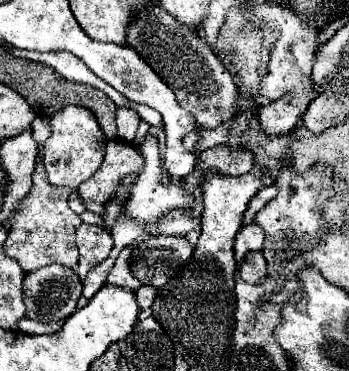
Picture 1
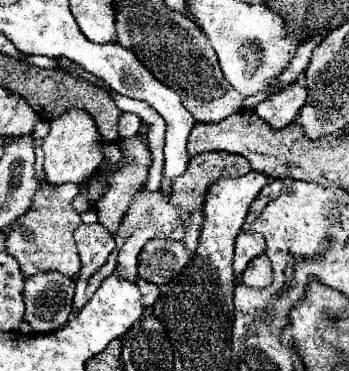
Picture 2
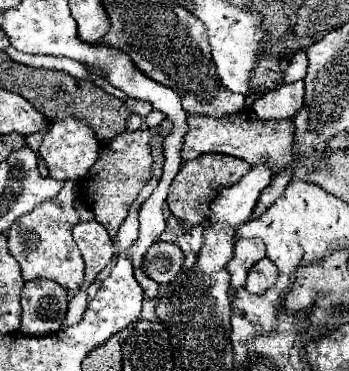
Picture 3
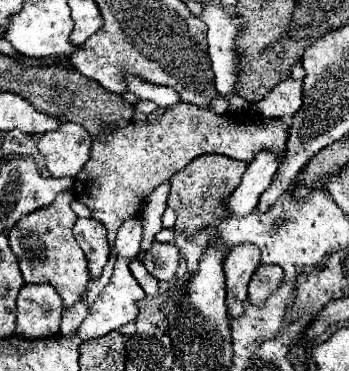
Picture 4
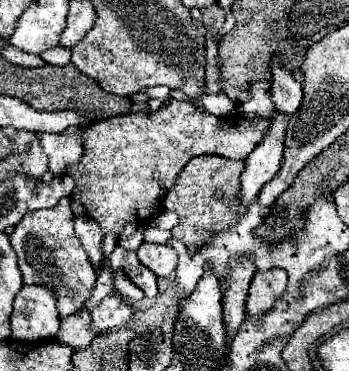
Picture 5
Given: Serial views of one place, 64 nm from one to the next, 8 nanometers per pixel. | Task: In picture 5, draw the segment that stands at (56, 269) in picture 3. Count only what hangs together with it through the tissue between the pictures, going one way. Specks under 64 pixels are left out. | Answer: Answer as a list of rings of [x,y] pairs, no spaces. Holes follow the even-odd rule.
[[[70,198],[60,200],[60,204],[56,204],[54,208],[28,212],[12,230],[10,242],[14,252],[18,254],[18,266],[24,276],[24,284],[48,284],[56,292],[60,318],[66,318],[84,306],[84,302],[92,294],[96,272],[74,234]]]

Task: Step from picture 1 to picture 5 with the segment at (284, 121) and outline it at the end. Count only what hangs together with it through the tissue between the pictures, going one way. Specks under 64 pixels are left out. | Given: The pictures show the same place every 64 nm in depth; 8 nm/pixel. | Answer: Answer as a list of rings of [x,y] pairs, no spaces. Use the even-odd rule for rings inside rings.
[[[276,58],[272,60],[272,104],[274,104],[274,112],[284,112],[284,114],[294,114],[300,104],[302,104],[302,84],[296,82],[292,78],[292,74],[288,70],[284,70]]]

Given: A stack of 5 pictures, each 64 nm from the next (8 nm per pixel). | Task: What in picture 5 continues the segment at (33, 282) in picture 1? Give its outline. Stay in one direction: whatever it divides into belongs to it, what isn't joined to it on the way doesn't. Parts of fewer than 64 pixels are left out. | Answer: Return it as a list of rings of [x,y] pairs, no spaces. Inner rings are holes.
[[[22,286],[14,298],[10,322],[14,340],[52,340],[60,328],[54,292],[46,286]]]

